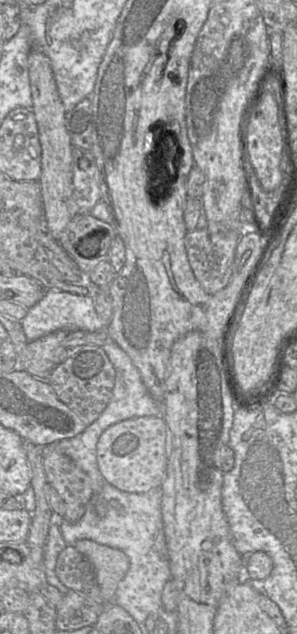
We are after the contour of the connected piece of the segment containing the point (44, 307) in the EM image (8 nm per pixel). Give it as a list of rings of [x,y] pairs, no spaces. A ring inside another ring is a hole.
[[[47,289],[43,298],[28,309],[20,323],[29,341],[37,340],[58,330],[106,331],[108,325],[108,322],[101,320],[97,314],[92,296],[82,296],[58,289]]]

